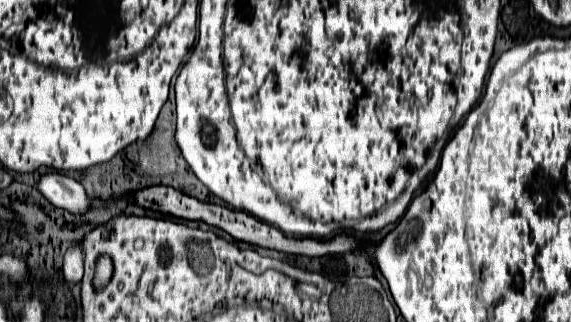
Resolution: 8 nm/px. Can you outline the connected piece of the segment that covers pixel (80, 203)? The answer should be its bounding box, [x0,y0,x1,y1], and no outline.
[38,174,90,214]

